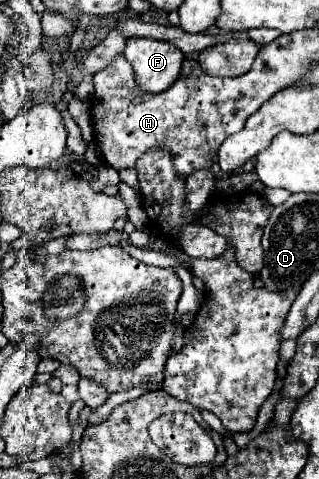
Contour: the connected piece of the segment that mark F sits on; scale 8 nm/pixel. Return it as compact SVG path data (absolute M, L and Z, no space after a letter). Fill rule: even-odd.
M129 38L125 58L131 62L141 90L153 94L167 90L179 78L185 60L179 48L155 38Z

